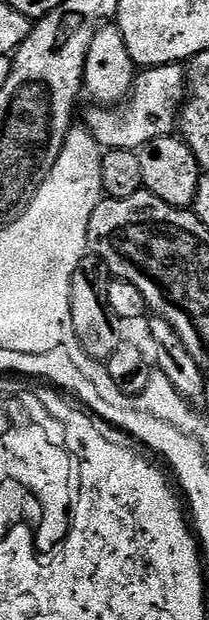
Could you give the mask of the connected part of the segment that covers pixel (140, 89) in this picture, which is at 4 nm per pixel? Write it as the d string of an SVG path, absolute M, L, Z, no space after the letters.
M184 64L145 67L138 72L133 81L133 92L124 103L112 107L92 107L85 113L84 124L102 150L139 151L147 143L170 136L178 128L186 96L187 69Z

